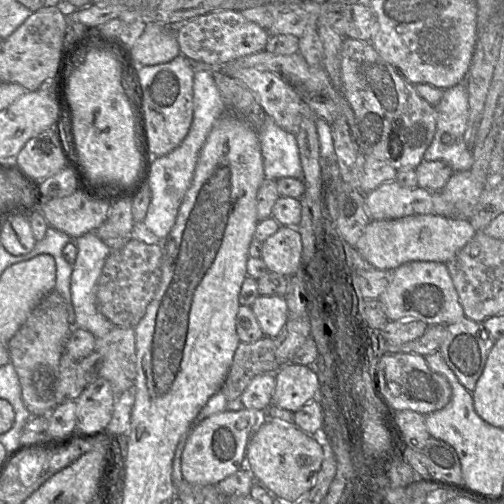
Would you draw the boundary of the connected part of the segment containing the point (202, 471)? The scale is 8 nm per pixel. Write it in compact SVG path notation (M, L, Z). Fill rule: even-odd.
M267 410L223 411L205 418L189 435L181 455L181 472L190 484L217 485L239 469L247 469L246 447L255 432L257 419L269 416Z

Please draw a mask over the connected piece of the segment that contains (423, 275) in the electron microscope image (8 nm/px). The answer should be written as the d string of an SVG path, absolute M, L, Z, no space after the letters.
M411 261L392 271L386 289L377 298L390 321L423 321L428 324L450 325L464 317L463 307L446 264Z

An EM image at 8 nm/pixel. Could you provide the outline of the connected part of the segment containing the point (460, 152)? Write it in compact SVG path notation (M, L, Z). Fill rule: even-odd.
M464 82L445 89L440 102L434 107L437 118L436 132L431 144L424 153L423 160L444 161L454 172L470 170L473 164L473 155L464 140L468 122L468 93Z

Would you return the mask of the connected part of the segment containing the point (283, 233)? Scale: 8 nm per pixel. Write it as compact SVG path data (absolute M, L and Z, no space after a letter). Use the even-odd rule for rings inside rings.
M297 225L280 226L278 231L263 242L262 260L271 272L290 277L300 270L302 239Z

